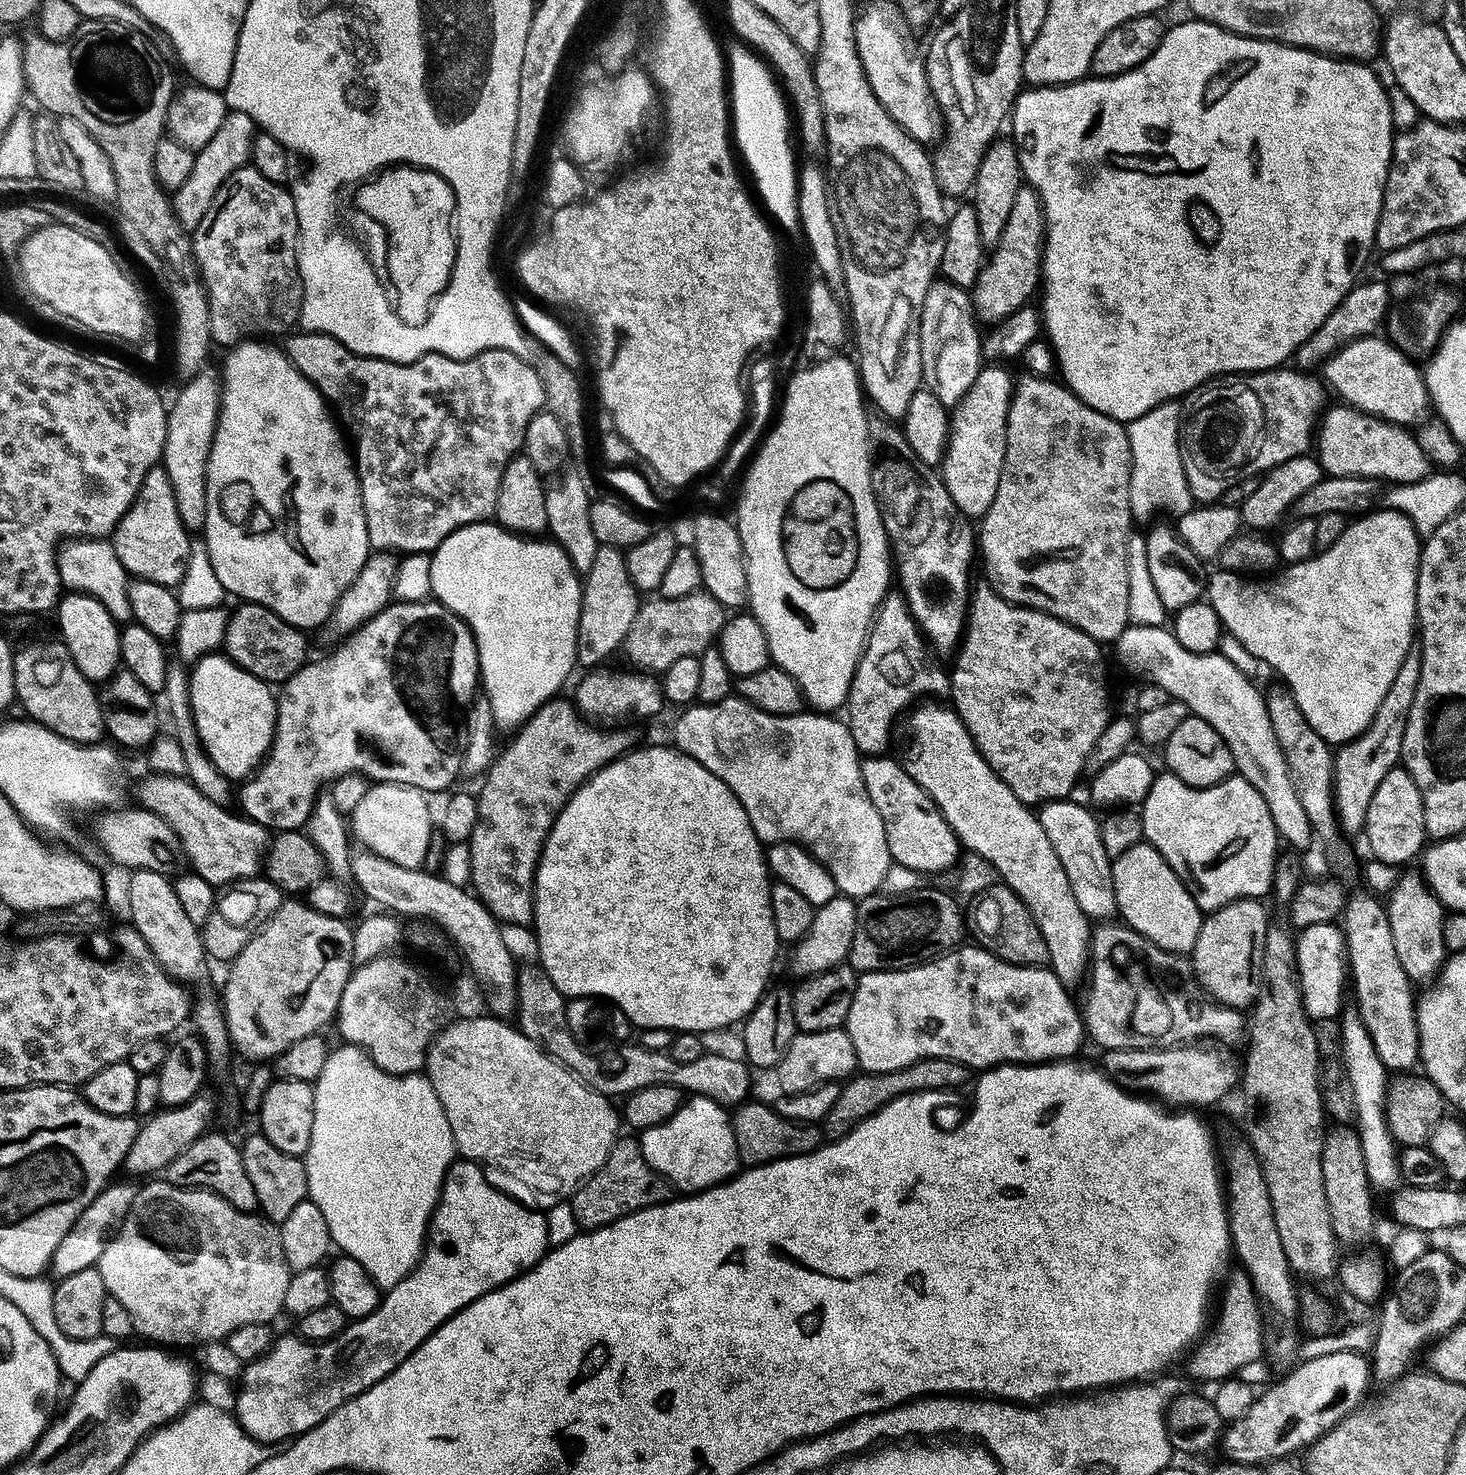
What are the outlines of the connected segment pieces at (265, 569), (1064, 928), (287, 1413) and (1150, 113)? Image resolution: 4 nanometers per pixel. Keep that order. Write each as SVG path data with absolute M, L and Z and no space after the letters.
M256 338L241 342L229 351L232 353L224 360L220 421L216 427L216 446L210 450L210 462L208 463L206 541L210 562L213 563L214 572L229 597L237 596L237 601L266 607L290 627L299 630L320 627L323 629L329 623L333 608L339 602L340 596L355 582L359 572L366 566L369 557L374 552L366 522L364 491L360 485L360 476L356 473L353 453L346 443L346 436L341 425L337 423L330 411L329 401L295 368L281 349L279 352L278 349L271 348L268 344L271 343L261 342Z
M924 702L919 705L911 713L912 720L905 719L902 724L902 732L904 728L904 744L908 747L908 753L902 757L904 767L906 771L910 774L912 779L918 783L921 788L923 788L931 796L937 807L939 807L941 813L943 814L947 824L950 825L953 832L955 832L961 847L966 849L969 853L974 855L980 855L982 858L986 859L987 862L991 863L998 871L1001 881L1009 886L1014 892L1015 897L1021 899L1025 906L1028 908L1030 914L1036 920L1037 926L1041 930L1042 938L1045 939L1046 946L1049 947L1050 958L1052 959L1050 968L1051 971L1056 973L1056 976L1069 990L1076 990L1076 987L1080 983L1085 983L1086 977L1090 972L1090 957L1092 954L1092 934L1093 927L1090 925L1090 921L1086 914L1082 912L1080 906L1078 906L1078 901L1074 898L1074 891L1070 888L1070 881L1066 876L1066 870L1063 869L1062 862L1059 861L1058 854L1055 853L1054 846L1051 845L1050 838L1047 837L1046 830L1043 829L1043 824L1040 821L1039 815L1029 805L1021 802L1016 794L1000 778L997 776L997 772L993 770L989 763L986 762L983 754L978 750L978 746L974 742L974 738L970 734L970 730L962 722L962 718L958 713L956 713L955 707L947 706L948 708L943 708L943 703L940 702Z
M461 1159L459 1162L453 1164L452 1168L448 1171L448 1181L444 1183L444 1189L440 1195L440 1204L436 1207L436 1213L432 1215L432 1223L428 1225L428 1243L424 1257L420 1259L420 1265L405 1280L398 1282L398 1286L387 1289L386 1295L381 1299L379 1312L374 1313L370 1318L366 1318L365 1320L357 1320L349 1323L341 1336L337 1336L334 1340L313 1342L303 1339L296 1334L293 1334L293 1336L284 1336L281 1340L279 1337L263 1357L249 1363L243 1369L243 1377L238 1384L236 1411L234 1415L238 1419L241 1427L244 1428L246 1434L252 1436L258 1443L267 1446L274 1446L274 1444L280 1443L280 1445L283 1445L285 1442L292 1442L301 1436L305 1436L307 1432L314 1430L322 1422L326 1422L326 1418L333 1416L339 1408L346 1406L355 1396L361 1396L363 1392L370 1390L374 1386L378 1386L378 1382L382 1382L387 1376L394 1374L394 1370L398 1370L398 1366L402 1366L402 1362L409 1360L442 1325L450 1322L450 1318L454 1318L462 1310L466 1310L466 1306L478 1302L478 1298L482 1298L494 1290L505 1288L507 1284L511 1284L512 1281L517 1280L522 1273L531 1272L548 1255L550 1245L548 1243L547 1215L543 1211L531 1212L526 1205L519 1204L516 1200L511 1200L504 1192L499 1192L488 1181L487 1174L489 1175L481 1165L471 1160Z
M1189 19L1189 24L1180 24L1177 28L1169 27L1164 34L1162 46L1158 46L1150 59L1142 66L1130 70L1121 76L1109 80L1085 78L1078 84L1067 88L1037 88L1021 91L1016 100L1014 115L1010 120L1010 132L1014 135L1014 143L1019 149L1020 166L1023 179L1040 196L1044 209L1044 220L1047 224L1047 235L1044 237L1042 296L1044 294L1044 310L1042 309L1043 331L1050 345L1061 372L1063 383L1080 399L1083 404L1106 414L1111 420L1119 420L1127 426L1132 421L1150 414L1155 408L1164 404L1179 401L1179 396L1187 397L1197 390L1203 389L1215 376L1224 375L1228 378L1231 372L1251 374L1253 372L1270 372L1287 365L1295 357L1301 346L1314 335L1326 322L1336 308L1347 298L1358 284L1356 275L1364 268L1368 255L1376 248L1376 231L1384 205L1384 191L1388 181L1388 171L1392 165L1392 100L1384 89L1384 84L1371 72L1364 62L1345 62L1334 56L1321 56L1318 52L1307 52L1305 48L1291 48L1285 44L1271 44L1265 40L1247 40L1245 36L1235 36L1232 32L1222 30L1213 24L1205 24L1203 20Z

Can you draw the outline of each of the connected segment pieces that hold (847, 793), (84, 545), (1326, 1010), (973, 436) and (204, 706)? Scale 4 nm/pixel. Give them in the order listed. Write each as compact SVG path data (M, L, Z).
M731 696L725 699L723 703L714 706L694 706L689 711L691 711L690 716L682 717L678 722L678 729L674 732L675 741L673 743L676 750L694 758L699 764L706 766L706 770L710 770L710 774L722 778L722 782L726 782L726 786L730 786L730 790L738 798L738 802L742 802L750 822L756 820L754 830L760 828L760 833L756 837L760 839L764 836L760 842L761 844L765 846L798 844L807 848L816 857L816 860L831 872L837 891L845 897L867 898L877 895L881 891L884 878L891 870L894 861L886 836L886 826L883 825L882 817L878 814L874 802L871 801L870 794L867 793L867 782L863 778L860 751L857 748L857 743L854 742L853 732L849 730L845 721L841 719L838 721L836 720L837 717L817 712L803 712L790 716L766 714L765 711L760 711L739 696Z
M72 540L67 541L57 553L59 576L67 591L92 596L99 601L114 621L126 624L132 620L128 585L130 577L121 559L118 558L115 545L105 540Z
M1335 923L1314 925L1301 931L1296 936L1296 967L1308 1019L1313 1022L1332 1019L1335 1021L1346 1008L1344 1005L1346 945L1343 931Z
M968 391L967 396L957 404L951 413L951 434L956 440L948 437L947 451L942 463L942 479L954 498L957 508L965 517L982 518L994 506L994 498L998 498L998 486L1002 482L1002 470L1006 462L1006 446L1008 445L1008 421L1000 420L1000 416L980 416L980 392Z
M224 654L205 655L195 667L191 669L191 691L197 734L213 766L229 782L247 781L272 750L272 738L276 735L277 693L272 693L257 673L240 668Z

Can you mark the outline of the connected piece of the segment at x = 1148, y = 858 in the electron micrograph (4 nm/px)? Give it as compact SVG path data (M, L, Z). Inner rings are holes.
M1147 842L1126 850L1112 865L1113 890L1116 892L1118 916L1154 946L1176 956L1187 957L1195 950L1202 933L1205 913L1192 897L1192 888L1184 885L1181 873L1173 870L1157 848Z

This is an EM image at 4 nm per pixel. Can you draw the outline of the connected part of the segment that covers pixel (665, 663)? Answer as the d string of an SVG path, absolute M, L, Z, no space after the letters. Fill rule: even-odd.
M701 590L690 594L686 598L677 600L665 600L663 598L652 598L649 602L641 603L638 618L634 618L634 626L626 638L622 649L623 655L628 655L628 660L633 669L641 673L663 674L674 666L674 662L679 662L681 658L691 656L703 656L708 648L713 647L719 641L720 633L724 631L730 619L729 609L722 606L722 602L714 597L707 590Z

